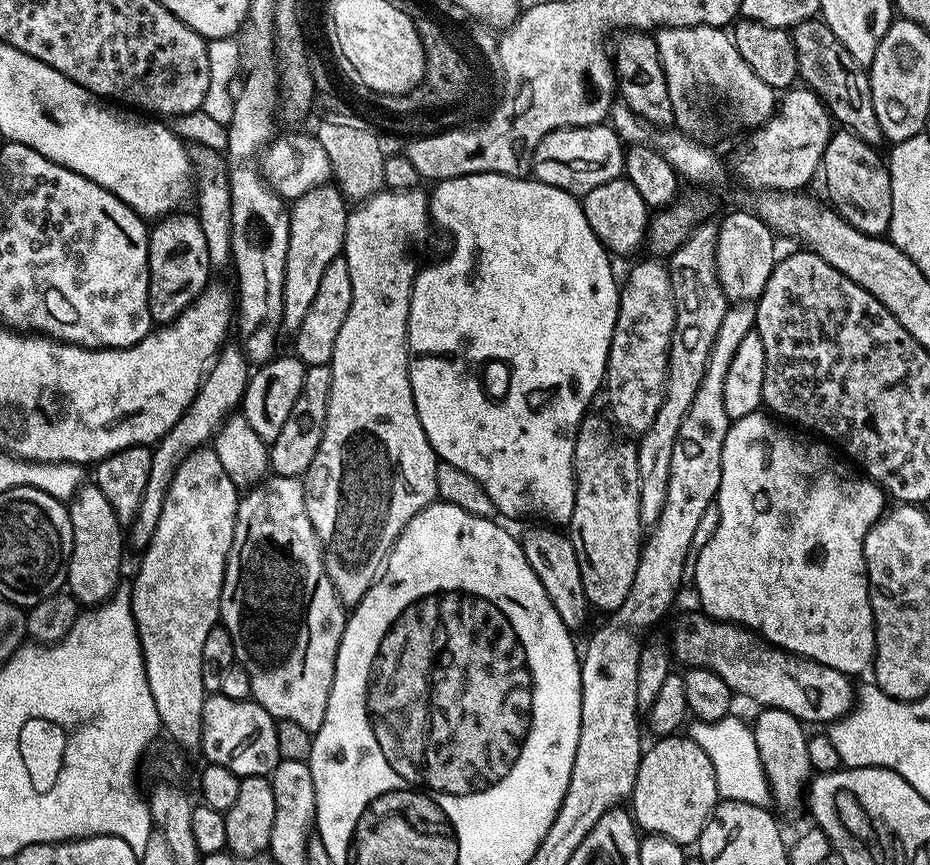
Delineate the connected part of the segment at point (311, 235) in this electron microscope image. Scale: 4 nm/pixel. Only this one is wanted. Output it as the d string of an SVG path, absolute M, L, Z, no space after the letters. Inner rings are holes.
M331 183L323 184L321 188L310 190L302 194L302 198L291 201L288 217L290 242L282 290L282 328L285 333L294 334L298 326L302 326L302 318L306 318L310 302L314 302L314 294L318 294L322 273L326 271L326 266L330 266L330 262L334 262L336 256L343 253L349 211L344 193Z

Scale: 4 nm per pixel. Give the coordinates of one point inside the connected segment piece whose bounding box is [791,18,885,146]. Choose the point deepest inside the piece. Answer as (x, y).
(825, 66)

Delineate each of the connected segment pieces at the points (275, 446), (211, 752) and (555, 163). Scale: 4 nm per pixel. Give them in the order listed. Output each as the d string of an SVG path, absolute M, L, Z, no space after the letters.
M309 364L304 369L302 390L298 394L294 407L286 418L282 431L274 442L268 445L268 467L277 476L303 477L318 446L322 442L322 430L326 430L326 406L330 402L330 378L332 369L326 364Z
M208 694L202 706L202 742L200 752L209 764L226 766L236 776L271 777L280 761L276 720L255 700L226 698Z
M607 123L595 124L593 127L559 128L542 138L535 147L532 156L532 174L537 180L546 185L552 185L556 189L566 190L572 196L583 198L595 186L602 186L605 182L619 179L624 173L626 151L625 145Z

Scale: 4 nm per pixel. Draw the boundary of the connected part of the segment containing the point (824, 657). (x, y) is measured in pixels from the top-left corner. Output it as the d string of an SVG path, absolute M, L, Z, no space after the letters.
M757 410L751 412L749 416L744 416L740 420L734 420L729 423L728 433L726 434L726 442L722 446L722 482L720 483L720 492L716 495L714 504L720 509L720 521L716 527L716 533L708 539L708 544L698 549L694 556L694 568L696 564L696 596L700 599L699 607L702 609L705 616L711 616L714 620L728 620L731 624L741 624L744 628L751 628L758 636L763 636L769 644L776 648L782 648L786 652L792 652L795 656L805 656L814 662L822 662L826 666L834 666L834 670L842 670L849 674L857 674L869 667L873 656L876 654L876 627L872 621L872 602L868 598L868 573L864 566L864 539L869 530L875 526L876 521L884 515L886 511L886 493L884 489L877 486L875 482L868 479L863 474L857 476L848 476L848 468L831 452L833 449L827 443L821 442L819 439L811 438L812 440L803 440L800 436L795 436L792 432L787 432L771 415L765 414L763 411Z

